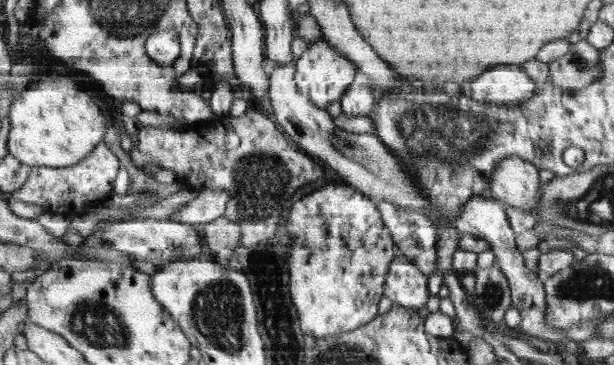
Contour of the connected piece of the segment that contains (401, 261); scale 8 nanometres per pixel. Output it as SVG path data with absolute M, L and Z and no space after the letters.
M404 255L390 264L385 297L407 308L422 310L430 299L429 277Z

